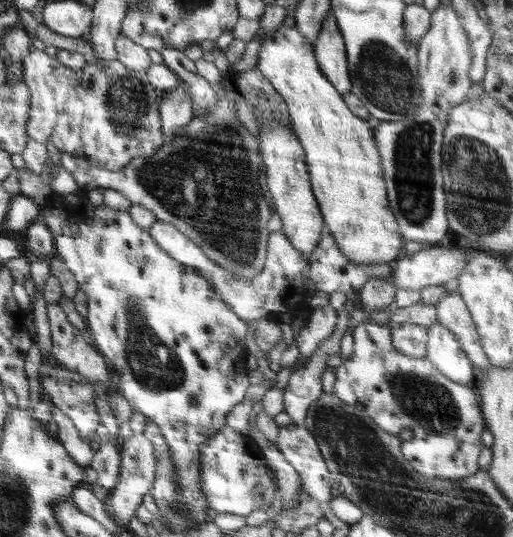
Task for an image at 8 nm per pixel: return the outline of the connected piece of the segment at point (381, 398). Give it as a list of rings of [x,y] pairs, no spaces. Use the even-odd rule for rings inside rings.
[[[366,320],[352,328],[353,355],[334,370],[333,395],[349,405],[356,404],[381,430],[399,436],[403,430],[411,430],[411,440],[401,440],[401,452],[411,466],[427,478],[461,480],[479,470],[478,460],[484,444],[481,434],[486,430],[481,413],[480,398],[473,384],[463,385],[447,379],[432,362],[399,352],[392,345],[391,327]]]

